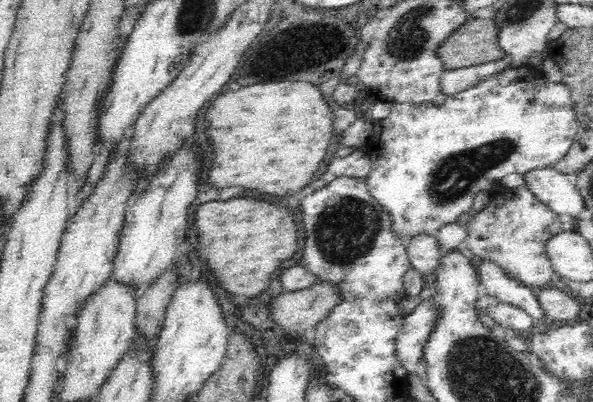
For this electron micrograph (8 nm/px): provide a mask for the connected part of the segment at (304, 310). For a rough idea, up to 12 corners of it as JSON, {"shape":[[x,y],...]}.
{"shape":[[320,280],[274,299],[282,331],[302,335],[342,304],[340,283]]}

